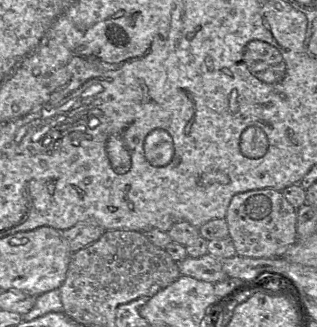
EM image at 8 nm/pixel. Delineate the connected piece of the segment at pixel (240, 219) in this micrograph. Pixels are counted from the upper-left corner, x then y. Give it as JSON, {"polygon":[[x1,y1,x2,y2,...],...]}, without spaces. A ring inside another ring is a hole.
{"polygon":[[254,189,234,195,228,205,225,220,237,255,250,258,281,257,297,242,296,210,275,189]]}

